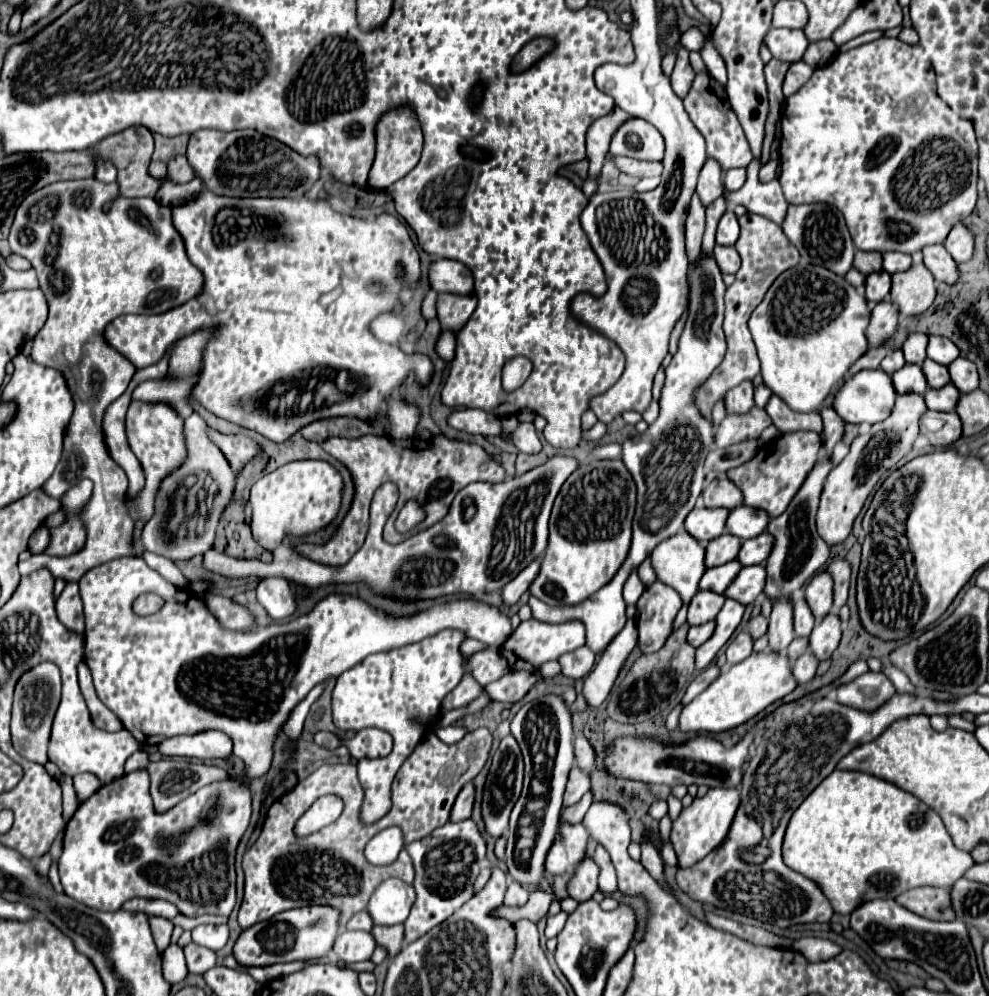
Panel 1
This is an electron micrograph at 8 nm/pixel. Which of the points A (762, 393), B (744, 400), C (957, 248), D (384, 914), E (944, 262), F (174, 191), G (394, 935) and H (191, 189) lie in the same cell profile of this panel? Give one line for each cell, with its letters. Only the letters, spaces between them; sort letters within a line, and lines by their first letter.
A
B
C
D
E
F H
G

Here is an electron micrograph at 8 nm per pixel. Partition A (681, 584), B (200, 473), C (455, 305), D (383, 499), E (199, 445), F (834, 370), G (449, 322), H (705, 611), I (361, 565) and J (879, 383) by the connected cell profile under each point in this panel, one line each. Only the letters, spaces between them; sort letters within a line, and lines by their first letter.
A
B E
C G
D I
F
H
J

